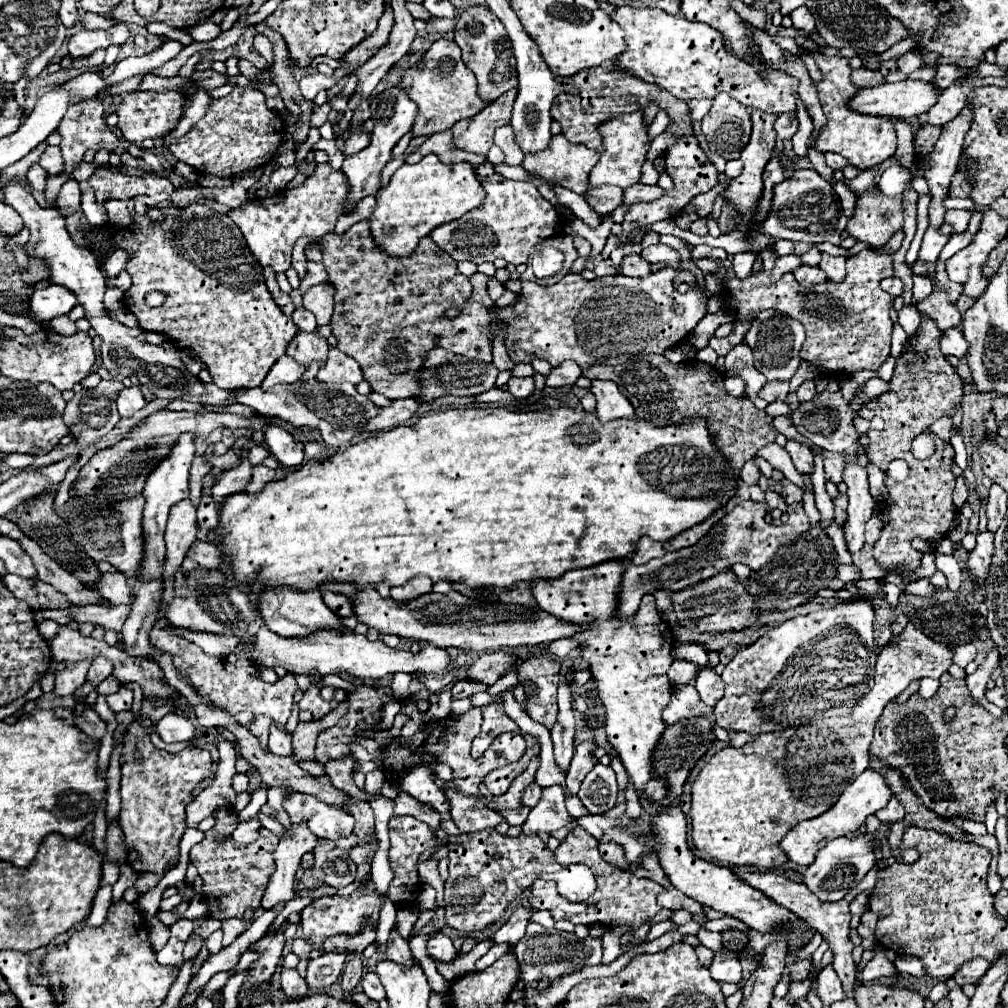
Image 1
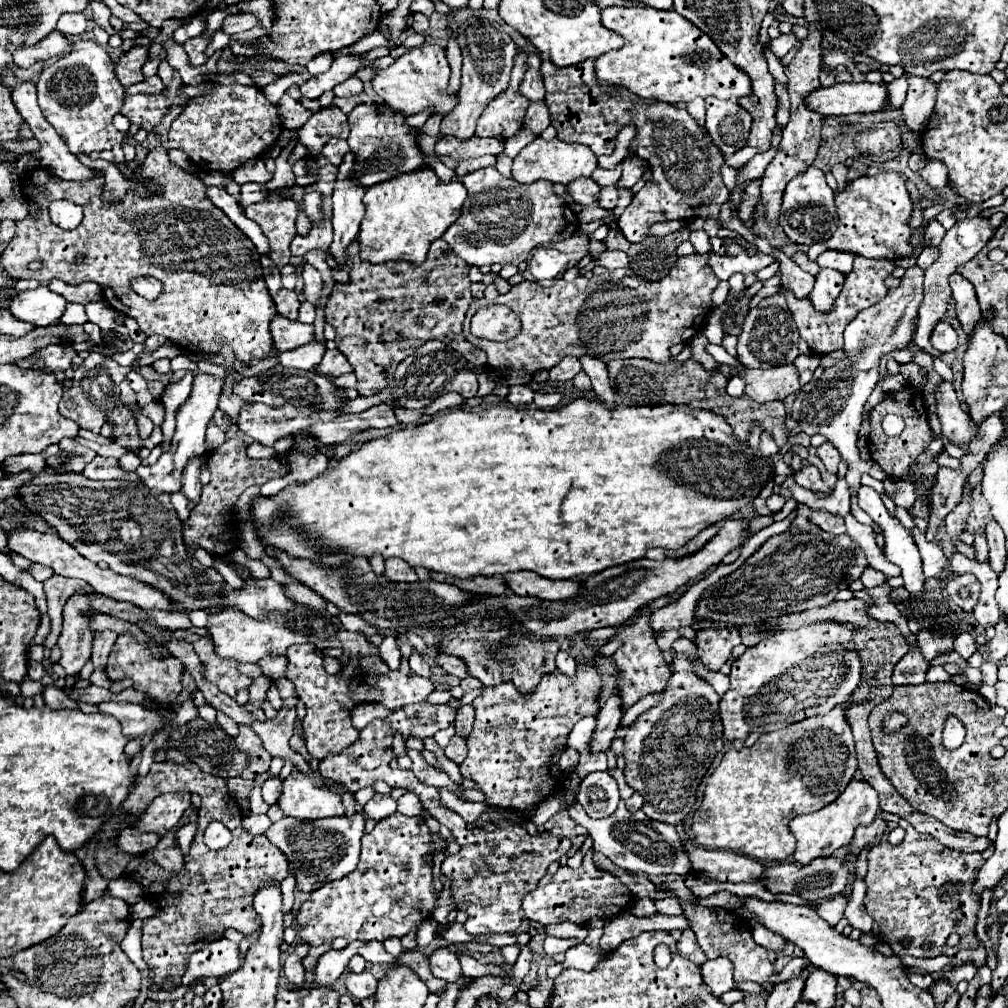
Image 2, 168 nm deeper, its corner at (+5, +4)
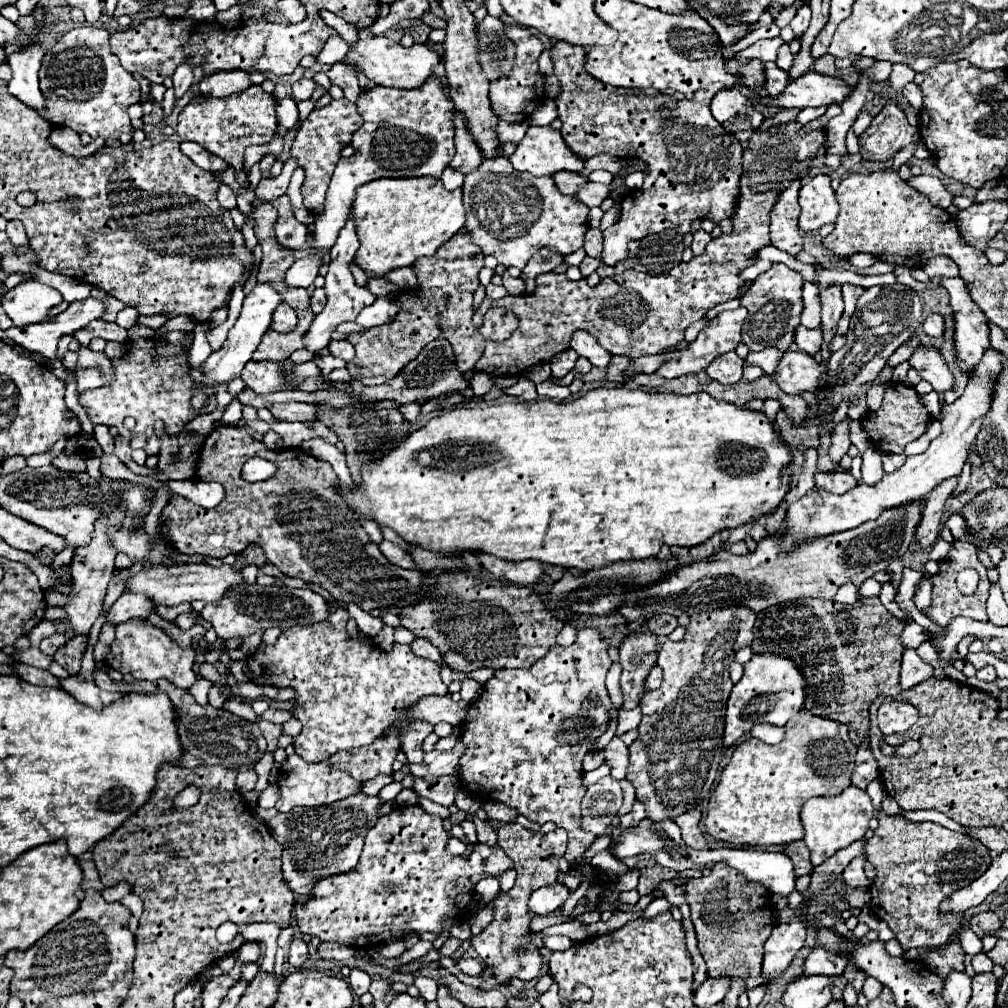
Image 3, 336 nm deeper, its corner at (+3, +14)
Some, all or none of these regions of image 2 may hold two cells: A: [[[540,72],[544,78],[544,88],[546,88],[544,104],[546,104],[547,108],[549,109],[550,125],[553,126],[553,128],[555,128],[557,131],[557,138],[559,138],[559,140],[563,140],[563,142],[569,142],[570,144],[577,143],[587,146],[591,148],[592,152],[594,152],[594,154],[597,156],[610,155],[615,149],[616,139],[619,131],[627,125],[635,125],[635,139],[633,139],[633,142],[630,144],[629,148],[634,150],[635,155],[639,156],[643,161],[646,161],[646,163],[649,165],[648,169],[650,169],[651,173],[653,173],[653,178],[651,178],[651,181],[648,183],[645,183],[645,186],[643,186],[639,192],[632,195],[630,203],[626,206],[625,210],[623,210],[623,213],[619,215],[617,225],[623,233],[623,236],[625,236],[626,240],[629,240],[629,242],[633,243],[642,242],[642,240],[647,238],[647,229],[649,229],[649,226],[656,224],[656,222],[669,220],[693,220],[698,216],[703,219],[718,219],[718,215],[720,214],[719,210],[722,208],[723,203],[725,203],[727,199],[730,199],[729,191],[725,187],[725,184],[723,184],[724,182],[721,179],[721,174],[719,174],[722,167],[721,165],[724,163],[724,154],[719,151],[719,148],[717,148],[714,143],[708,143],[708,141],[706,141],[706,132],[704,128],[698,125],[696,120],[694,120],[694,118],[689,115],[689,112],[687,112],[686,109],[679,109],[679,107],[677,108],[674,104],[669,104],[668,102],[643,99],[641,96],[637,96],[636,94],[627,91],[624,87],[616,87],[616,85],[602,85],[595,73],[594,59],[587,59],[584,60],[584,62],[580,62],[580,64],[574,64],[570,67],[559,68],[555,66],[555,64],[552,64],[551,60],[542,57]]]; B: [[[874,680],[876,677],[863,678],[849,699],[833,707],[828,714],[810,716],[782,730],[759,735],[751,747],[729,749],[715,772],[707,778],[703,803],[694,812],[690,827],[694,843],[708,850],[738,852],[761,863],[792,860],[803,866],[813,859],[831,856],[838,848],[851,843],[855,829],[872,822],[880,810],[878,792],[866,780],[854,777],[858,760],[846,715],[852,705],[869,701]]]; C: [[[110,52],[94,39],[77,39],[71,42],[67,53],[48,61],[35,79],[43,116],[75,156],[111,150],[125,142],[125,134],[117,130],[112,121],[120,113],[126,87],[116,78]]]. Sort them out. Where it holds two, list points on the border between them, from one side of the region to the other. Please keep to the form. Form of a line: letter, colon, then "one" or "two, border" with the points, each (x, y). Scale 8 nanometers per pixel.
A: one
B: two, border (853, 776), (832, 801), (814, 812), (797, 815), (787, 825), (795, 840), (791, 859)
C: one

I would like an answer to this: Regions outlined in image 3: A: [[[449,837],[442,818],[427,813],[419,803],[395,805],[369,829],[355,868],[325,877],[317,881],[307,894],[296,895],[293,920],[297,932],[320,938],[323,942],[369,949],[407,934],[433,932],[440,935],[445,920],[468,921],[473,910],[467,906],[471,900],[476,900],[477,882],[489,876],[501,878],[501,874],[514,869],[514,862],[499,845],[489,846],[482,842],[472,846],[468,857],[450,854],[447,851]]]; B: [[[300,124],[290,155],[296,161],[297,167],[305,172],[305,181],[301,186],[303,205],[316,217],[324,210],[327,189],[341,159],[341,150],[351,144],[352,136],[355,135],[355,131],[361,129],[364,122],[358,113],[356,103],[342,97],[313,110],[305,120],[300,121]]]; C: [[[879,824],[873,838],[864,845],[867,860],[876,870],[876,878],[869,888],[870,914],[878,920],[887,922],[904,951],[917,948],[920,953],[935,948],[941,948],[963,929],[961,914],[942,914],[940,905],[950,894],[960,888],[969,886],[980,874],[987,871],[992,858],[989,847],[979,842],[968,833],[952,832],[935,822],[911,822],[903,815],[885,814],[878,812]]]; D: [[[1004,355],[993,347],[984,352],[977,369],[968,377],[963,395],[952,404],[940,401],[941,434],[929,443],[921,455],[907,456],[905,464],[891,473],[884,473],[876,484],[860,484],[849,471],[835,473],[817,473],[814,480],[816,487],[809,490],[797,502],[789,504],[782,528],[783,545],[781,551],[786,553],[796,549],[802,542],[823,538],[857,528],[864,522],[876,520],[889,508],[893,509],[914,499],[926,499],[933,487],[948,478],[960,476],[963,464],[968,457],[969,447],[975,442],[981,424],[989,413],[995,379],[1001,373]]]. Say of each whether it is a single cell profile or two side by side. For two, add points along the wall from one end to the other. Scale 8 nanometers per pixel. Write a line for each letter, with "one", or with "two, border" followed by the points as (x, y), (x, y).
A: one
B: one
C: one
D: two, border (857, 485), (840, 494), (816, 487)

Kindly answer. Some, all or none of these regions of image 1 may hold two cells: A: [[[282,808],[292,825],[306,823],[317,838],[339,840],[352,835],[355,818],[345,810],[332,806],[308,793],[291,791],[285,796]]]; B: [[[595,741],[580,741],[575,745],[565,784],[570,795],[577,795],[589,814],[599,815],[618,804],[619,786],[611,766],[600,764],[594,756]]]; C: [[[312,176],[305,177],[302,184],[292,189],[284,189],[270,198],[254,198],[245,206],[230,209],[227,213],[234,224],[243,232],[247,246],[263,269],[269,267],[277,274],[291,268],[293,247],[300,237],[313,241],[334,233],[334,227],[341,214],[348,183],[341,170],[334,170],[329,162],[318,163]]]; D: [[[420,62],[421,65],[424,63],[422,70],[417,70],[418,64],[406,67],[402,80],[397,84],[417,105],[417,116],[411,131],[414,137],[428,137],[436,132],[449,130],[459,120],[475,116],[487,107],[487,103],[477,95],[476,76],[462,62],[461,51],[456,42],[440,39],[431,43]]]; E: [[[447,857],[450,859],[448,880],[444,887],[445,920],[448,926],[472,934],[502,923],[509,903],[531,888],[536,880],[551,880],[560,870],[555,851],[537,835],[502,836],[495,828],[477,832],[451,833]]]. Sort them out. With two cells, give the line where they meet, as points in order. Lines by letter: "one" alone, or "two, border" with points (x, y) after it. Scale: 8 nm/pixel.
A: one
B: two, border (598, 762), (581, 781), (576, 792), (577, 794)
C: one
D: one
E: one

